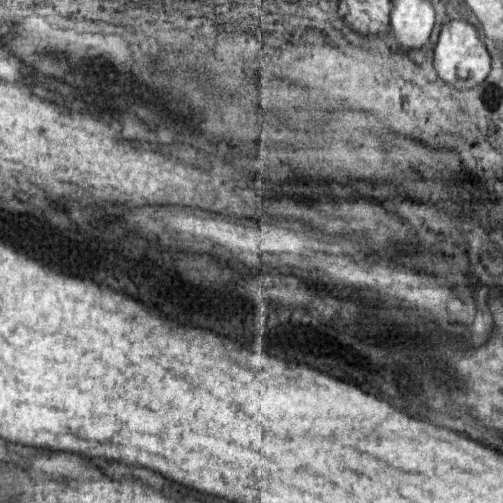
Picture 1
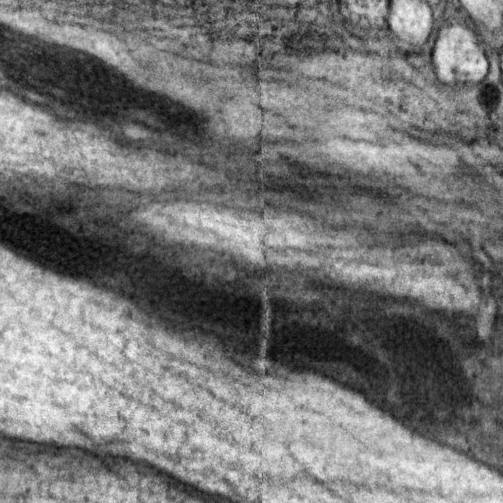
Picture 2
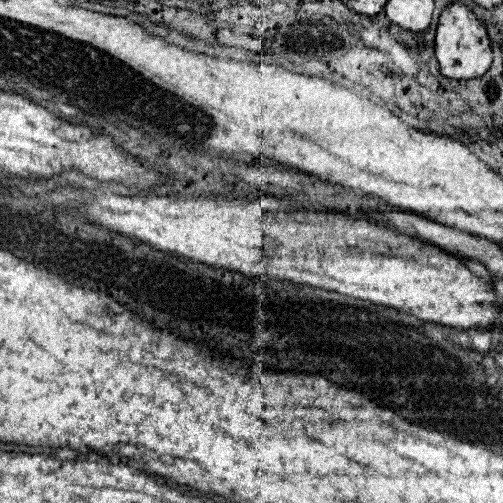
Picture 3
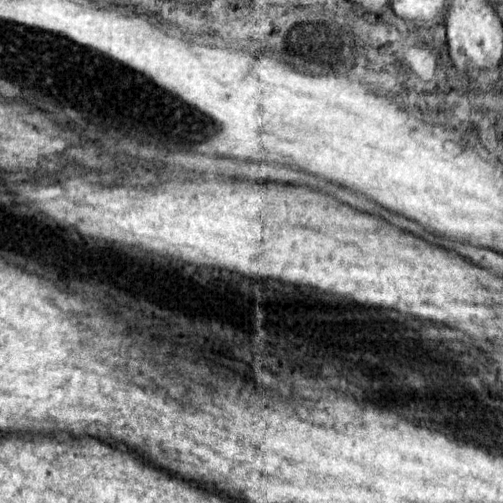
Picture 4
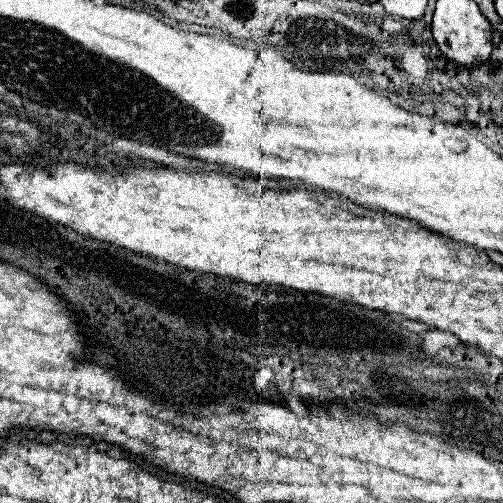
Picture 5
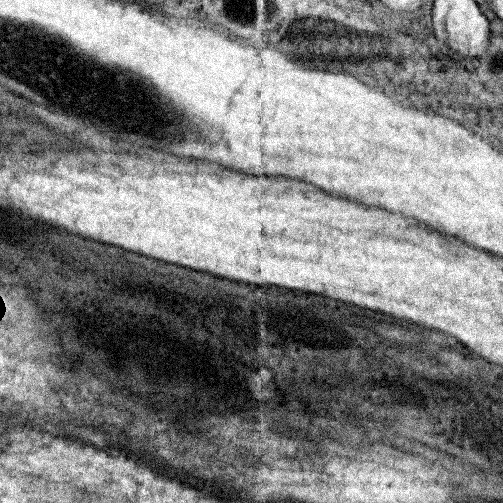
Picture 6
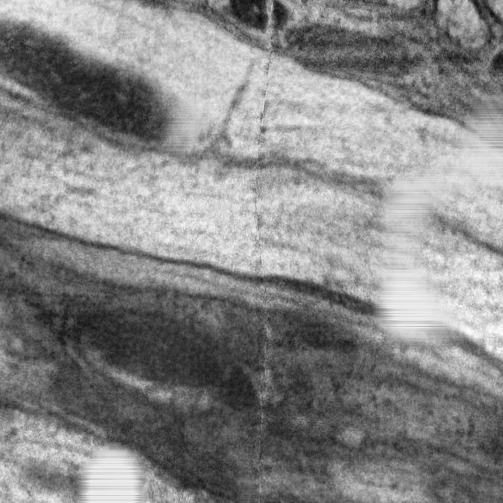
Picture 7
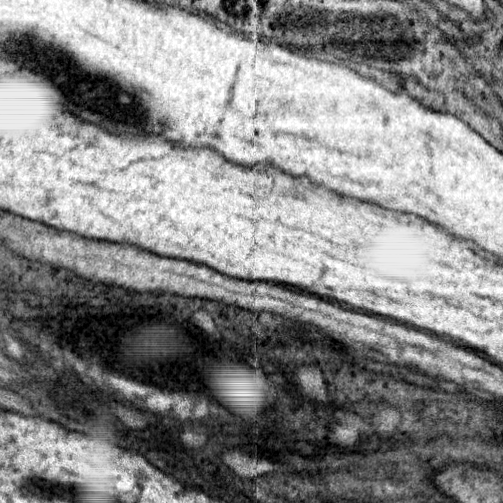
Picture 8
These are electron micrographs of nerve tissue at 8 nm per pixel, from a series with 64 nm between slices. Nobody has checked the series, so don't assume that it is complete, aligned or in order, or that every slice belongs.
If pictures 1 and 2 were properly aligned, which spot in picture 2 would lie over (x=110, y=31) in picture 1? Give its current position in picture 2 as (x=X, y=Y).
(x=98, y=36)

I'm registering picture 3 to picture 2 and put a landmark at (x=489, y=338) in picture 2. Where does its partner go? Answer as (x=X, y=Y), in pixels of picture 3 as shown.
(x=484, y=344)

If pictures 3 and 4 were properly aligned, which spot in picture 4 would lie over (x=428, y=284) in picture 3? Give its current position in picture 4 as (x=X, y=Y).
(x=421, y=281)

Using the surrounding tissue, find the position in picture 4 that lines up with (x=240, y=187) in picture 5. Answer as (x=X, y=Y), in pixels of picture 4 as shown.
(x=239, y=181)

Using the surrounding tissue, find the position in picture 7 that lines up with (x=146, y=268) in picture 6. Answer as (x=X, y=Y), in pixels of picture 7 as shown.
(x=147, y=267)

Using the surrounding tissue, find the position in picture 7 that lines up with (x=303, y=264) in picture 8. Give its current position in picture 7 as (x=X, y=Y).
(x=311, y=256)

